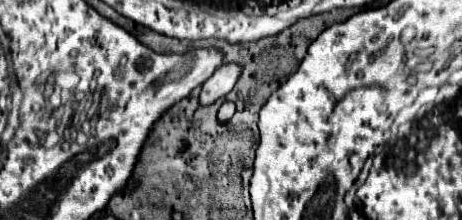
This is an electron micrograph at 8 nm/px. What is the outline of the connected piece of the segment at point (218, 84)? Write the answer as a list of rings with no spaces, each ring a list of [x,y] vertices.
[[[228,62],[222,64],[204,84],[202,84],[202,92],[200,92],[200,102],[202,104],[212,104],[216,100],[222,100],[238,82],[238,78],[242,76],[242,66],[238,66],[236,62]]]

